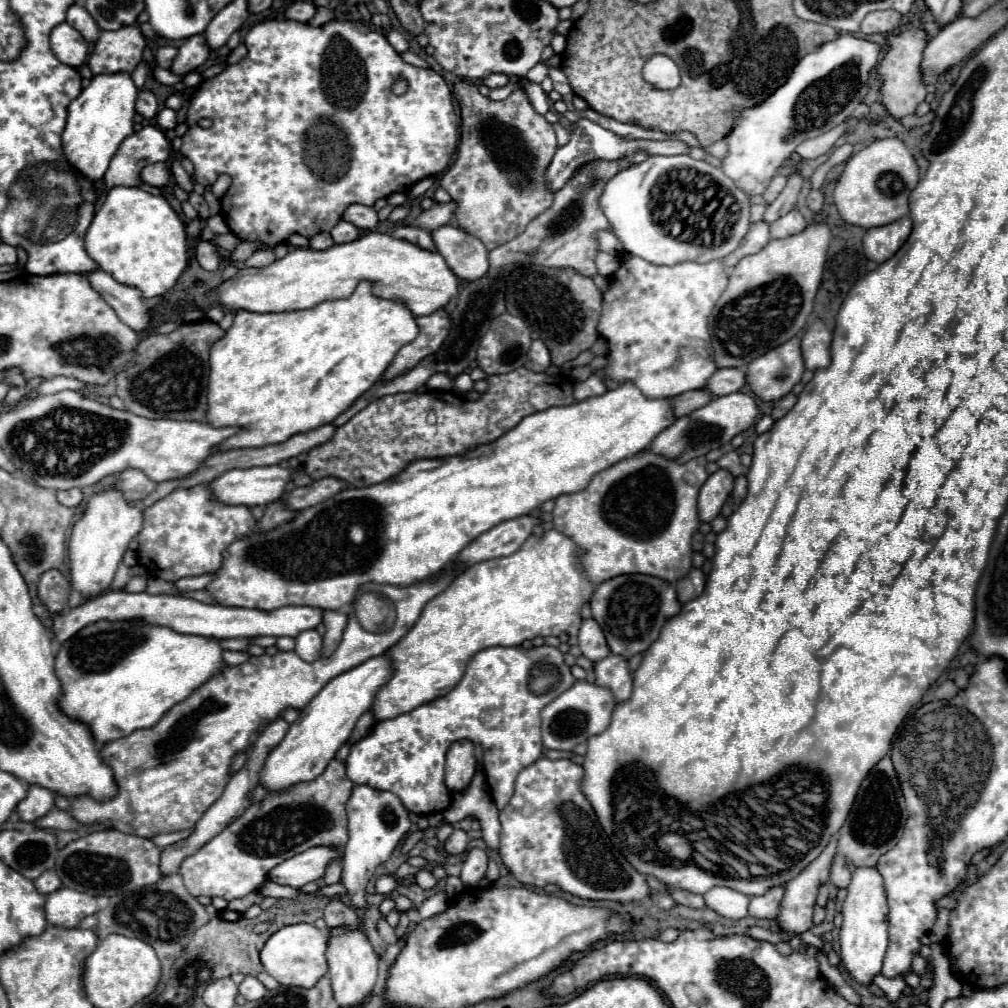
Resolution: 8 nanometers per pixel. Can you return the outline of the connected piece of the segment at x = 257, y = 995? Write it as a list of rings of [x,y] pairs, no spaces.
[[[247,975],[245,979],[243,979],[243,983],[239,985],[239,993],[247,999],[247,1001],[257,1001],[257,999],[261,999],[263,995],[265,995],[265,985],[257,979],[257,977],[253,977],[253,975]]]

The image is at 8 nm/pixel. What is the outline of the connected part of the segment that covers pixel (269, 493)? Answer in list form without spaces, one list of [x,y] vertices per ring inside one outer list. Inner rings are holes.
[[[281,465],[233,469],[219,475],[209,489],[221,503],[229,505],[267,505],[281,499],[293,471]]]

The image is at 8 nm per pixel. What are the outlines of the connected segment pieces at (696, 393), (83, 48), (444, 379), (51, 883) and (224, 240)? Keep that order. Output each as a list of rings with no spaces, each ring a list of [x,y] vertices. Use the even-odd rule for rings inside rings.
[[[693,389],[693,391],[685,391],[685,393],[681,393],[681,395],[673,401],[675,417],[689,415],[691,411],[695,411],[695,409],[707,405],[711,399],[713,399],[713,395],[709,393],[709,389]]]
[[[59,23],[51,31],[51,51],[61,63],[69,67],[79,67],[87,59],[89,43],[77,29],[69,27],[69,23]]]
[[[439,373],[439,375],[433,375],[433,377],[425,383],[425,387],[431,389],[431,391],[449,391],[449,389],[453,389],[453,379],[449,379],[447,375]]]
[[[45,871],[45,873],[39,875],[33,883],[35,883],[37,891],[43,893],[43,895],[49,895],[49,893],[53,893],[53,891],[57,891],[57,889],[61,887],[61,881],[59,881],[59,877],[55,875],[55,871]]]
[[[227,233],[227,235],[217,235],[215,239],[213,239],[213,243],[217,243],[221,249],[225,249],[225,251],[233,251],[235,247],[237,247],[237,243],[239,243],[239,237],[237,235],[233,235],[233,233]]]

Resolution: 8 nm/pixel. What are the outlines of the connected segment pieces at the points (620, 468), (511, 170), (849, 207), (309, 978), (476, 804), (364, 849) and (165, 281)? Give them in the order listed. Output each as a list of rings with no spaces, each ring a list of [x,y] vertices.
[[[649,449],[639,451],[637,455],[597,473],[583,491],[557,497],[553,509],[553,525],[557,531],[567,535],[581,549],[585,549],[583,571],[595,585],[625,573],[643,573],[675,583],[691,569],[691,537],[699,527],[697,495],[701,485],[709,477],[705,465],[705,457],[677,463]]]
[[[461,81],[453,87],[453,95],[461,105],[461,143],[455,163],[441,175],[439,183],[459,203],[455,213],[459,229],[481,239],[491,251],[523,233],[531,219],[551,207],[553,191],[547,187],[545,171],[557,151],[557,139],[553,125],[531,107],[523,89],[513,91],[503,101],[491,101],[483,97],[475,85]]]
[[[897,137],[877,139],[871,145],[863,147],[859,153],[849,157],[845,171],[839,177],[837,187],[833,191],[833,199],[843,221],[865,229],[881,227],[909,213],[907,197],[917,183],[919,183],[919,167],[911,151],[905,147],[905,143]]]
[[[309,923],[287,925],[267,939],[265,947],[261,949],[261,963],[265,971],[271,977],[275,977],[281,985],[313,987],[327,973],[327,959],[325,959],[327,939],[329,939],[327,929],[317,929],[315,925]]]
[[[477,773],[469,785],[467,791],[453,797],[453,803],[449,809],[443,811],[445,823],[457,823],[465,817],[475,817],[481,823],[483,839],[491,849],[499,847],[499,809],[495,807],[493,799],[485,791],[485,777],[483,773]]]
[[[355,785],[345,807],[349,817],[349,841],[343,851],[341,883],[347,887],[351,903],[357,907],[365,907],[365,887],[369,879],[373,877],[375,869],[391,857],[397,843],[409,833],[411,819],[409,811],[397,795],[393,795],[391,791],[377,791],[367,785]]]
[[[113,187],[107,193],[105,203],[97,209],[85,233],[85,249],[89,257],[95,259],[105,273],[109,273],[119,283],[141,289],[145,297],[165,295],[187,267],[187,241],[183,221],[163,195],[153,195],[139,187]]]

